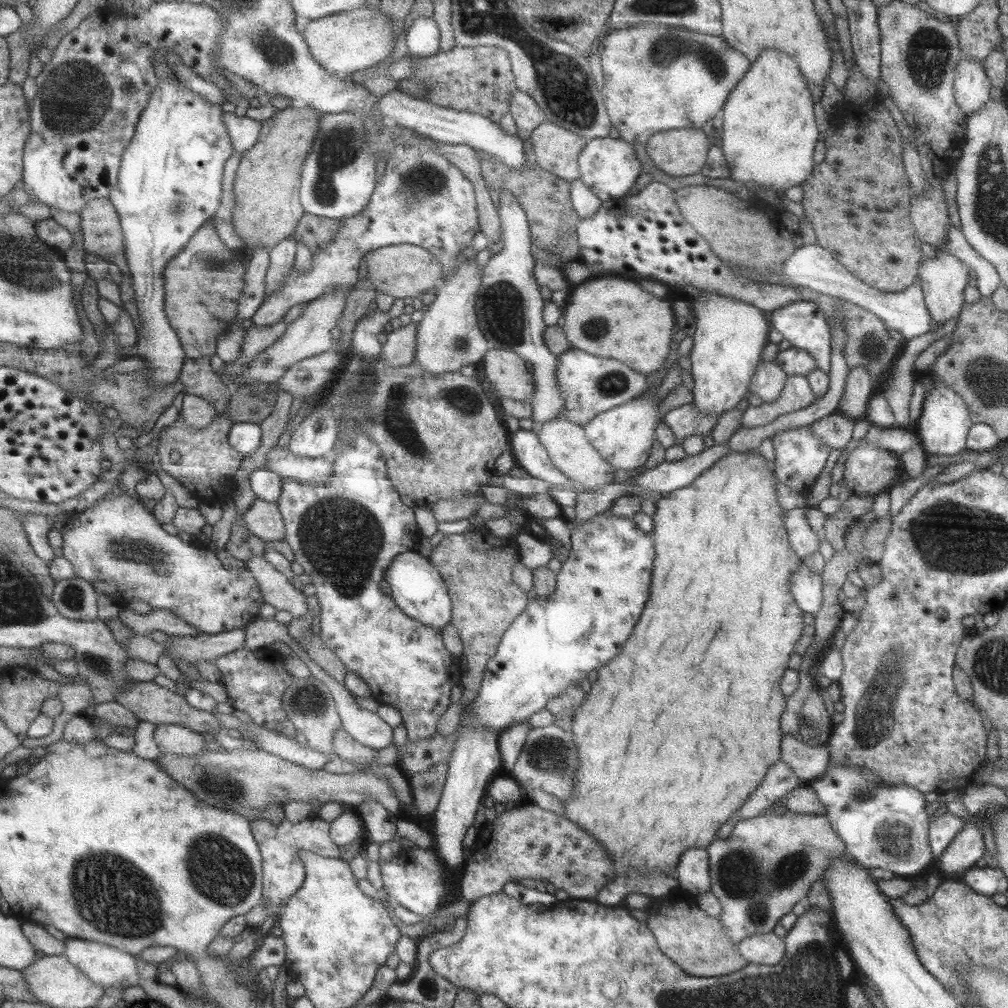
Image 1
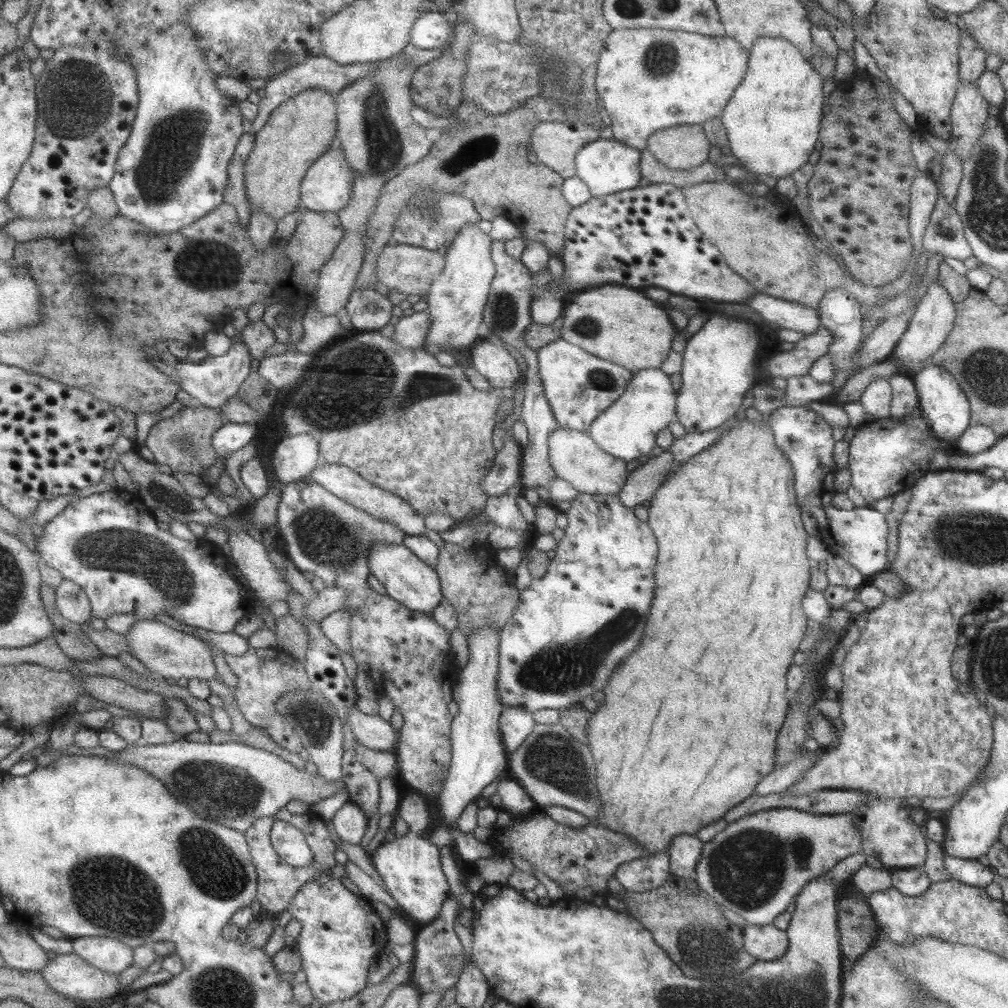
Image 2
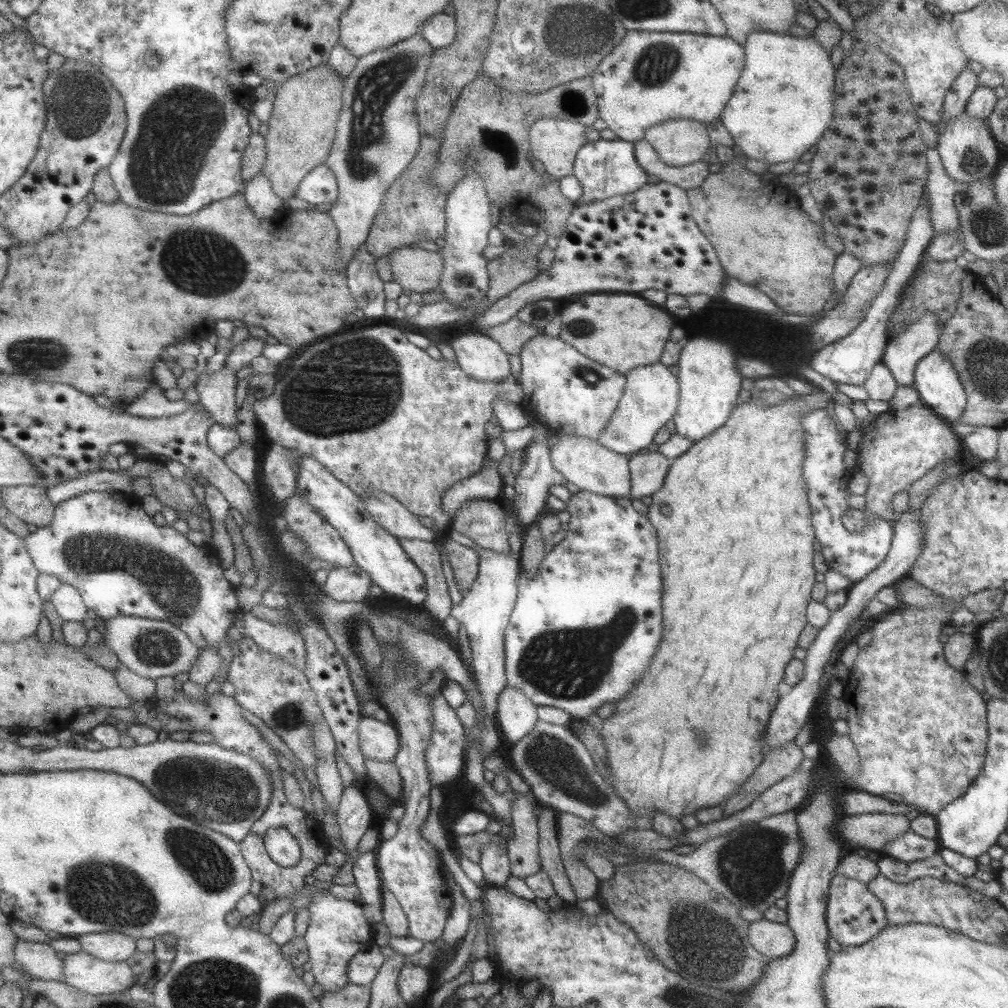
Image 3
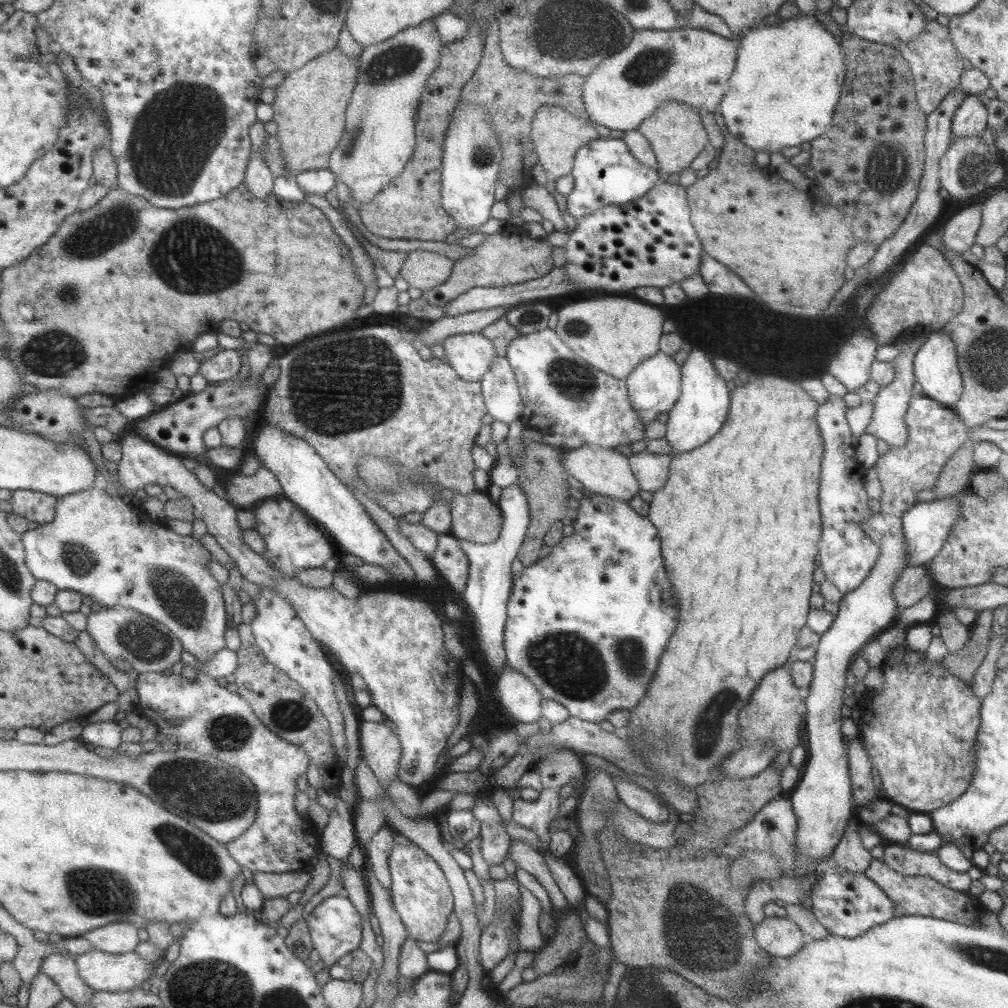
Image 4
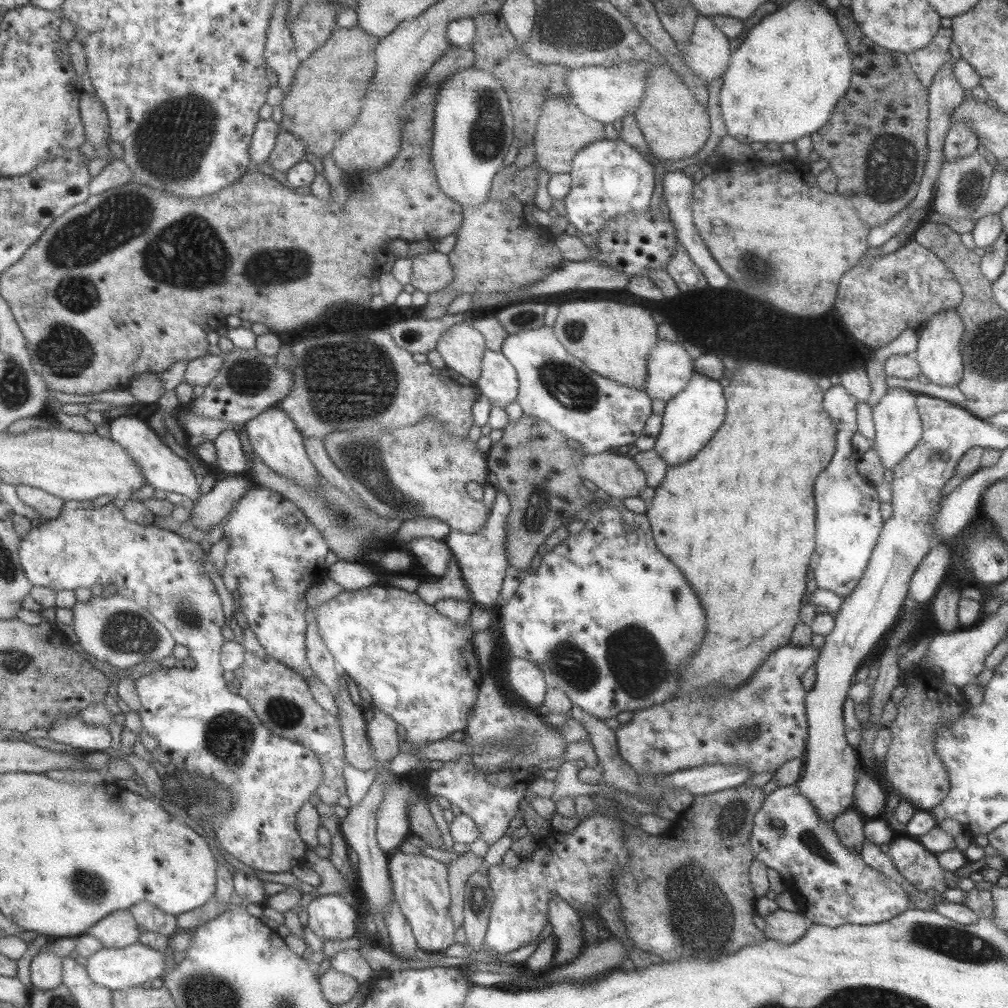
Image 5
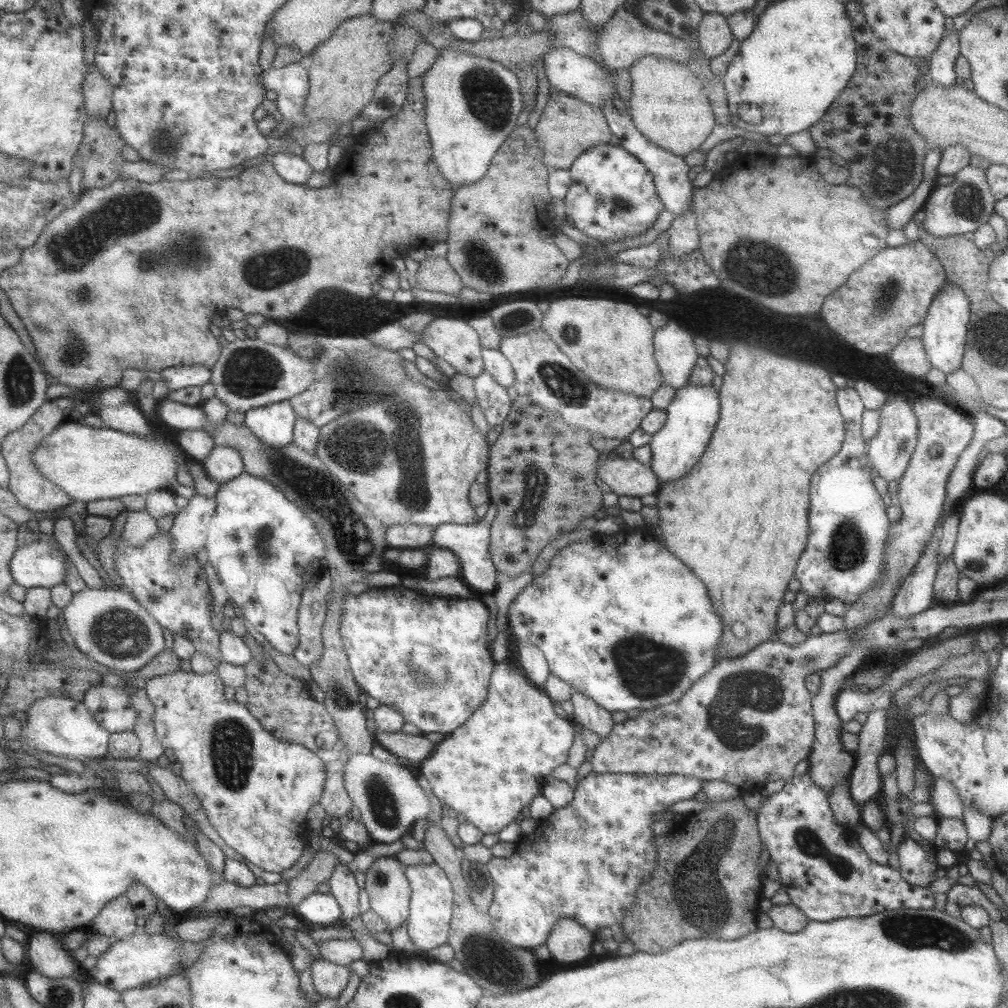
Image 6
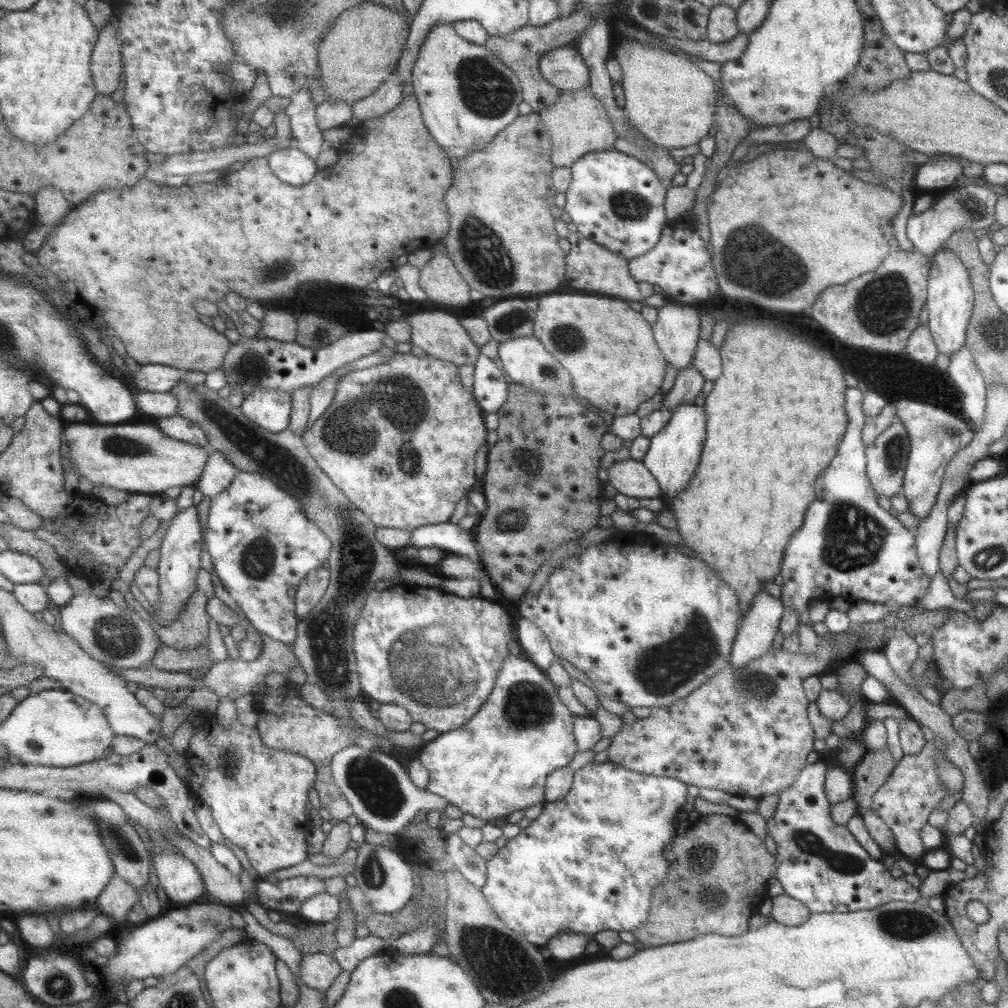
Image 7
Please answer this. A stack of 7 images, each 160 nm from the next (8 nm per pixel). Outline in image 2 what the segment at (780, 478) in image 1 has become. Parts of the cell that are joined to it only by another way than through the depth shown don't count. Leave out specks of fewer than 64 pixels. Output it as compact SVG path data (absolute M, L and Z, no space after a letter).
M781 405L767 415L767 422L775 444L791 463L793 492L798 507L801 512L815 518L822 542L830 554L843 558L866 578L886 570L889 563L886 557L888 528L884 514L864 506L841 510L831 504L831 498L837 493L833 488L837 468L833 458L832 426L803 405Z

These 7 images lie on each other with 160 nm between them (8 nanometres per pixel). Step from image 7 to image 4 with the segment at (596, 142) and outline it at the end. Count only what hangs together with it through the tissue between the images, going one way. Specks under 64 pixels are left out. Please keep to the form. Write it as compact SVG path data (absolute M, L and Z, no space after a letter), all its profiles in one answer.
M554 104L541 105L530 124L530 137L534 144L536 162L539 163L549 178L554 181L571 172L574 154L590 140L599 138L595 125L588 118L573 116L563 107Z

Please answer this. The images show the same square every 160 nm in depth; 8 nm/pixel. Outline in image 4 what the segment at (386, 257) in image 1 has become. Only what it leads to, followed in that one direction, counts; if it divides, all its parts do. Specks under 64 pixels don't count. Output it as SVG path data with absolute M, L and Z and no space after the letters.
M413 250L405 256L399 275L408 286L423 292L445 282L453 263L453 260L437 252Z

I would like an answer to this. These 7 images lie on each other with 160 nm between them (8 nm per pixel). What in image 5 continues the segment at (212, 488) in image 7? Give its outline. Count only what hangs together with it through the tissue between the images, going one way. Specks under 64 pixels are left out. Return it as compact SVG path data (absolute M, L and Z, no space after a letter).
M235 428L219 432L212 440L215 447L215 466L225 474L245 474L245 457L241 450L241 441Z

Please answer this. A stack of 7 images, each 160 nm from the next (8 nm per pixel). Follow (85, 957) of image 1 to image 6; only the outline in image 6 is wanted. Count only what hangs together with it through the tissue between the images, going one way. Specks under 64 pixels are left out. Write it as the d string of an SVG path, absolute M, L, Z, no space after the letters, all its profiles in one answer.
M123 894L118 899L108 902L91 926L95 932L113 940L126 939L131 933L138 931L135 928L136 916L130 899Z

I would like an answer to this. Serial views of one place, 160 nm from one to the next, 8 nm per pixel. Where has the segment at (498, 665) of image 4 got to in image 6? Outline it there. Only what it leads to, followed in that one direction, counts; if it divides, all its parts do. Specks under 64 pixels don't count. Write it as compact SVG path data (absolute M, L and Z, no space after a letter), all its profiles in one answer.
M489 502L485 514L471 524L443 523L434 527L431 533L430 545L451 551L460 562L460 580L474 593L487 594L496 590L497 572L488 553L489 523L495 516L495 505Z

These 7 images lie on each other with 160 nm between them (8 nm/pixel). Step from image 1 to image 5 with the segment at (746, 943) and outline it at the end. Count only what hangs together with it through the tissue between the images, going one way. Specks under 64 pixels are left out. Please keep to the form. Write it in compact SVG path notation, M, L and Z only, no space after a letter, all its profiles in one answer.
M781 908L770 912L764 917L764 936L783 944L791 944L803 937L808 927L804 916L795 911L787 911Z

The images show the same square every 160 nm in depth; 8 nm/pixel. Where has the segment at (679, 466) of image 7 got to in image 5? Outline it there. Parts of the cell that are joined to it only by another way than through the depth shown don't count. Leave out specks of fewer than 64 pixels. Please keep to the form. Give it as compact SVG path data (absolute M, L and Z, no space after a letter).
M692 371L692 377L682 391L664 406L662 425L652 448L668 466L683 464L693 458L709 442L724 419L725 397L716 380Z

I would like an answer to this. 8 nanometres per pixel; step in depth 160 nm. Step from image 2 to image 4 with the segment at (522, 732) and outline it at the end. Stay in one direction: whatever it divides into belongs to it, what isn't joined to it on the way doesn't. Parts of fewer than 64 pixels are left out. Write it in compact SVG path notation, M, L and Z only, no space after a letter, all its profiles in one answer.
M506 665L500 670L495 682L497 700L503 712L518 724L531 724L541 717L541 695L524 674Z

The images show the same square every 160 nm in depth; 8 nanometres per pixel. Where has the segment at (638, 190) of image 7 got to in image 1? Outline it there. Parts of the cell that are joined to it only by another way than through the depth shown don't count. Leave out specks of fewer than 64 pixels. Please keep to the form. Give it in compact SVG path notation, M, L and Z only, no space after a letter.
M592 138L586 141L582 151L577 155L579 180L599 198L600 201L622 197L628 194L641 174L641 166L635 155L633 145L618 138Z

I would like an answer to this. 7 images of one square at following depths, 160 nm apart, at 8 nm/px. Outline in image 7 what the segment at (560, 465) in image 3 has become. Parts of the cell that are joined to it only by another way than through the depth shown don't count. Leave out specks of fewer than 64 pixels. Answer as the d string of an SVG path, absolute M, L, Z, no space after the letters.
M624 459L615 461L606 471L606 483L617 493L637 499L655 499L660 496L659 485L641 461Z

